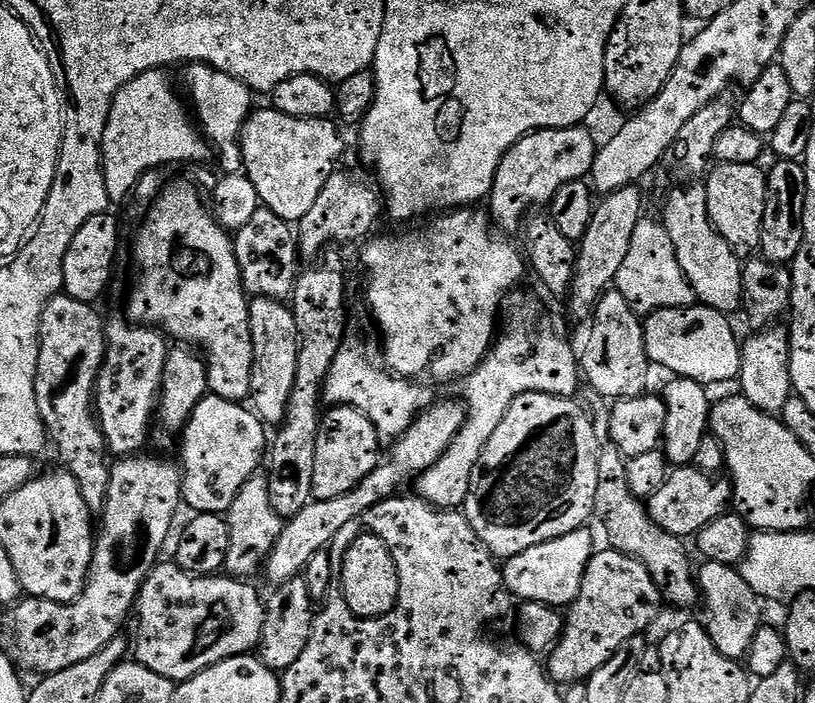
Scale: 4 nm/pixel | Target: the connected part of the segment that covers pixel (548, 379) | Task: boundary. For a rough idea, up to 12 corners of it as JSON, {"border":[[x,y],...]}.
{"border":[[528,292],[504,297],[463,377],[468,419],[415,491],[460,510],[486,442],[522,394],[575,397],[578,352]]}

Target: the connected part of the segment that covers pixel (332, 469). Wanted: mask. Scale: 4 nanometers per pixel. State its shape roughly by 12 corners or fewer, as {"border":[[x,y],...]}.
{"border":[[329,407],[314,450],[313,500],[342,498],[381,460],[370,418]]}

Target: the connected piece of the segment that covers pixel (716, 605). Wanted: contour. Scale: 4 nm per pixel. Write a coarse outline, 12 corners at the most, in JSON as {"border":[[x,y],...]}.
{"border":[[701,563],[698,583],[714,646],[743,661],[762,626],[761,597],[739,567]]}

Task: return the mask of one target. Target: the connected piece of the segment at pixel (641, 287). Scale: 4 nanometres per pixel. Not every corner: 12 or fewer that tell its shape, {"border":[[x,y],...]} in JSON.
{"border":[[659,219],[634,226],[614,288],[638,314],[697,303]]}

